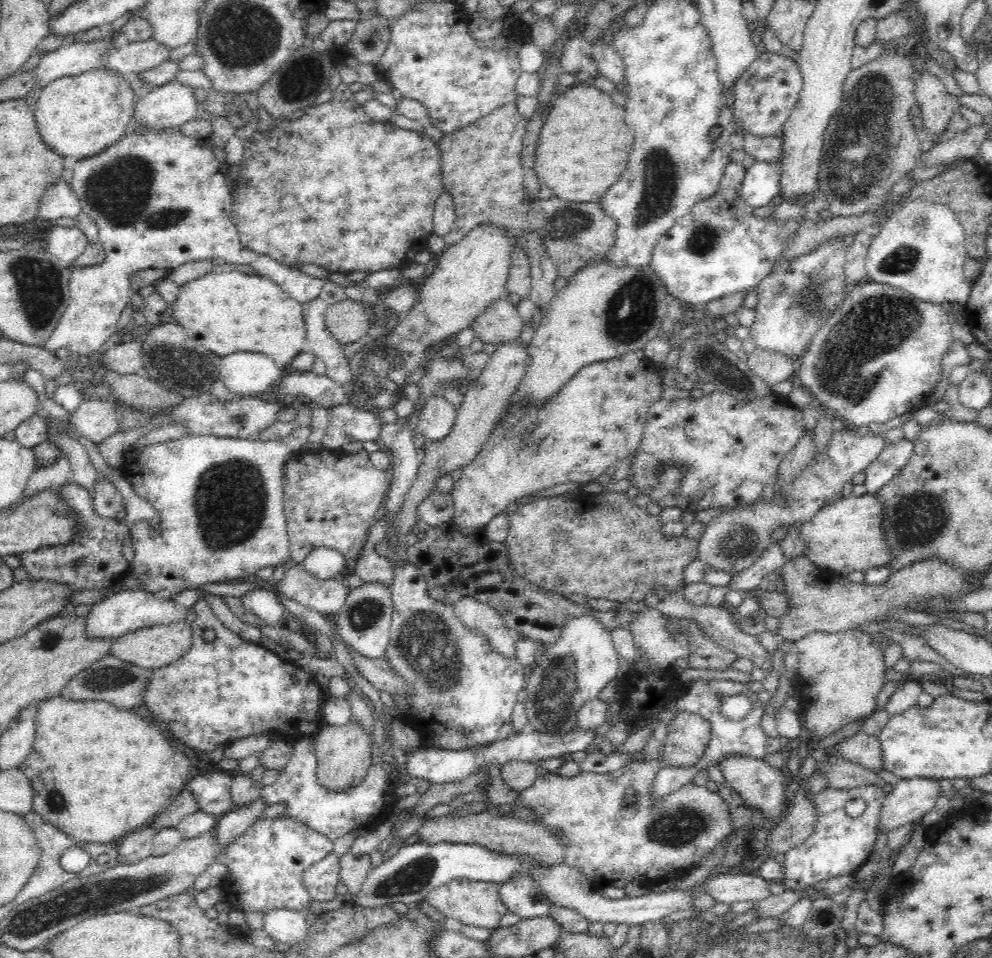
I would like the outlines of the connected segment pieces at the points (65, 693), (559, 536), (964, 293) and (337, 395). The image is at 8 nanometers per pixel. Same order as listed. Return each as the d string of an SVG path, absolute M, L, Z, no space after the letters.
M106 654L104 658L100 658L88 668L80 670L70 682L67 682L59 696L71 701L106 700L118 708L132 708L144 702L144 690L148 678L150 678L150 671L129 662L125 663L112 654Z
M605 492L598 495L583 495L582 498L567 500L563 495L552 496L549 498L540 498L532 500L528 504L517 506L517 510L509 516L509 531L505 540L505 547L508 549L509 567L513 574L520 574L522 578L533 582L544 590L570 597L573 594L590 598L605 598L608 600L617 600L618 602L626 602L626 600L634 600L640 602L646 598L646 594L650 594L652 586L668 586L669 592L682 589L684 584L684 569L690 562L697 558L698 541L690 539L686 535L675 537L664 537L662 531L663 524L658 516L652 516L644 508L636 506L635 500L629 498L625 492Z
M921 198L897 206L880 232L872 234L864 258L866 280L888 284L932 304L947 306L958 302L964 306L971 291L970 279L964 275L966 235L954 211L945 204Z
M313 370L282 377L276 388L262 395L268 400L276 401L290 396L326 409L349 402L342 386L326 375L317 375Z

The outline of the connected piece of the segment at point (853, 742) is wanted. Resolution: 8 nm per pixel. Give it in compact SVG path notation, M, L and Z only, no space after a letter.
M861 730L851 738L842 740L835 746L842 758L856 762L864 768L879 772L883 770L882 747L878 736Z

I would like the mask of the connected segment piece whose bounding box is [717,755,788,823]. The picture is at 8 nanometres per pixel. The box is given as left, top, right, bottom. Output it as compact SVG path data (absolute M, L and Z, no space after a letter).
M732 755L723 758L717 767L722 771L725 784L733 788L749 807L758 807L760 812L774 823L788 806L786 804L786 774L768 765L763 759L744 755Z

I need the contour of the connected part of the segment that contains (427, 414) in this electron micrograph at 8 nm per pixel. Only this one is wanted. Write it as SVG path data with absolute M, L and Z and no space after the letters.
M440 394L427 398L414 433L421 434L430 442L442 440L450 434L456 422L456 414L456 408Z

